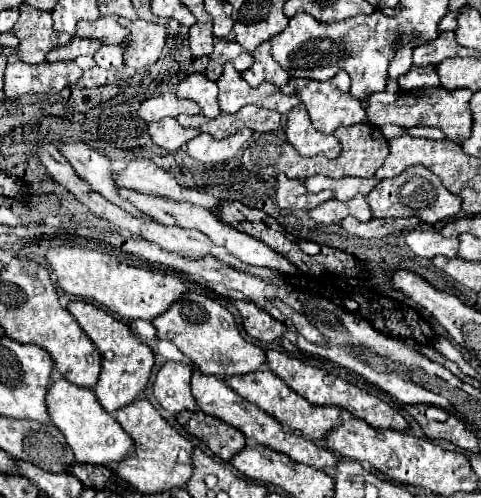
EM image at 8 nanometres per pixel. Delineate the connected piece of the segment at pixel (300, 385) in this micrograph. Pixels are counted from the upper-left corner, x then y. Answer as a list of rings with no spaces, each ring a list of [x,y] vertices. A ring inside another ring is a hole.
[[[267,351],[267,365],[273,373],[277,373],[279,379],[283,379],[295,393],[299,393],[301,397],[305,397],[309,403],[313,405],[337,405],[343,407],[347,411],[351,411],[355,417],[371,423],[375,429],[393,429],[393,431],[409,431],[409,423],[405,421],[405,417],[401,413],[397,413],[393,407],[389,407],[385,401],[369,395],[367,391],[337,379],[337,377],[329,377],[323,369],[319,367],[311,367],[299,359],[293,359],[285,353],[279,351]]]

